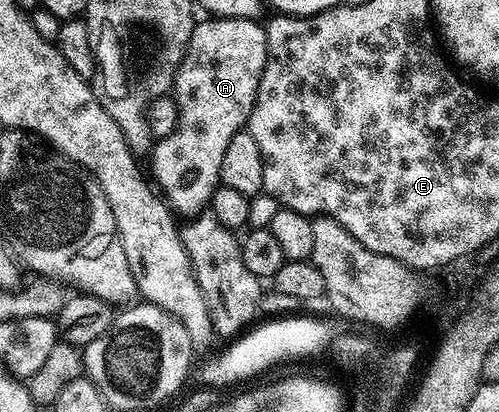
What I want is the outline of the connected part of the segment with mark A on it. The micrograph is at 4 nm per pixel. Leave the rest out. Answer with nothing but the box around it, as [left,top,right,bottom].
[150,19,268,218]

